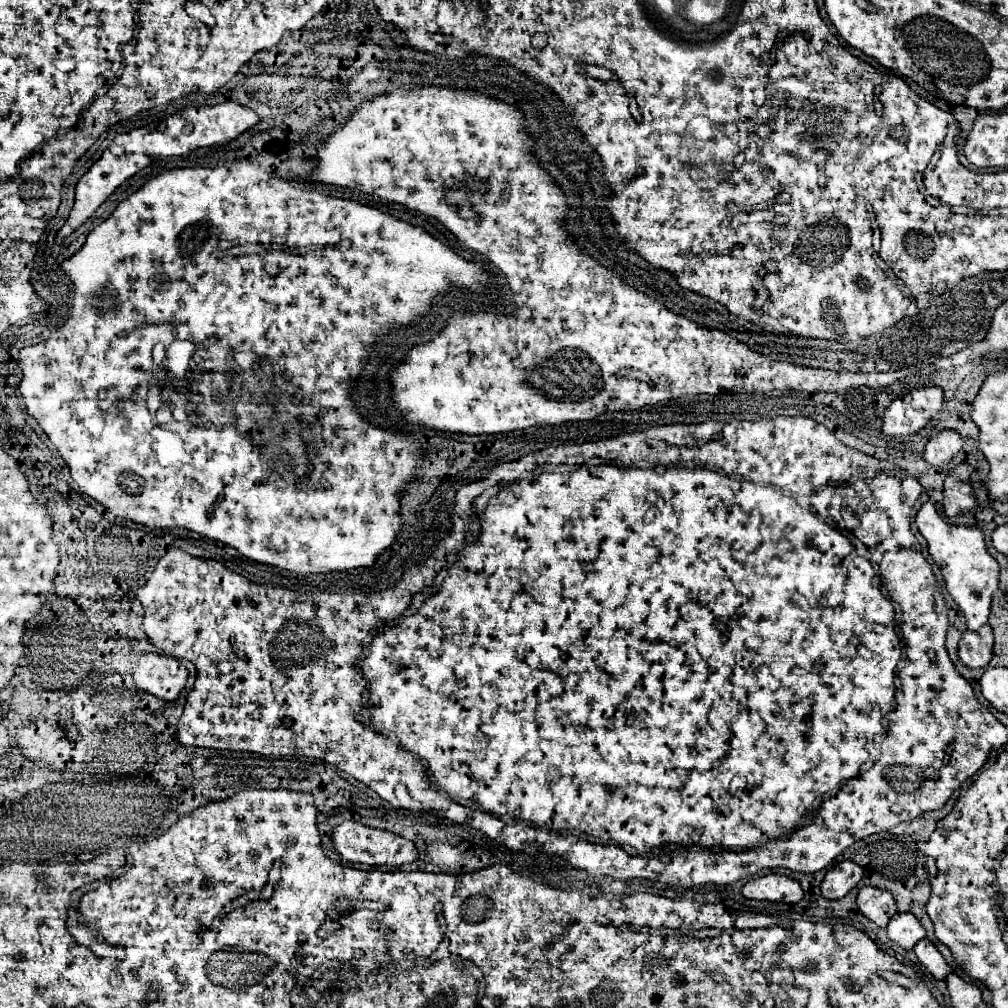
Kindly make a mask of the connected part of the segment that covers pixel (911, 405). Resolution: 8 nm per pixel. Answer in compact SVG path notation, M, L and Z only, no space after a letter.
M918 388L896 398L884 412L882 432L888 436L912 436L922 430L942 408L942 388Z

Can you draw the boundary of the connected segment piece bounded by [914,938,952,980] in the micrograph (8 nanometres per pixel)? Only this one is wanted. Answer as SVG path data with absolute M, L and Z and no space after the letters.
M920 940L916 946L914 946L914 952L918 956L918 960L926 966L926 970L936 978L936 980L944 980L946 974L952 972L952 966L944 960L944 956L938 952L938 948L928 940Z

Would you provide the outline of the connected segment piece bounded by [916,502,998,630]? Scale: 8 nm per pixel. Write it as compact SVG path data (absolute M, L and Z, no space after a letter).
M926 502L918 510L916 526L920 534L926 538L928 552L944 576L948 594L954 598L954 602L964 612L968 630L978 630L980 626L988 622L992 594L998 588L998 562L988 554L982 530L968 528L968 526L954 526L954 524L944 522L942 516L936 512L934 502Z

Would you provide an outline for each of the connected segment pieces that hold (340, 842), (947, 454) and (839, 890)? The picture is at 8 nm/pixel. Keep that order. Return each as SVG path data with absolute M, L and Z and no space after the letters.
M354 820L342 822L340 826L334 828L332 844L334 844L334 850L342 856L342 860L356 862L356 864L368 864L368 866L402 866L402 864L414 862L418 856L416 846L410 840L406 840L398 834L392 834L388 830L364 826Z
M942 430L936 436L930 438L924 450L924 460L930 462L932 466L942 466L948 464L962 448L962 438L954 430Z
M844 860L840 864L836 864L832 870L828 870L826 878L822 880L822 896L828 900L838 900L844 898L864 876L864 868Z

